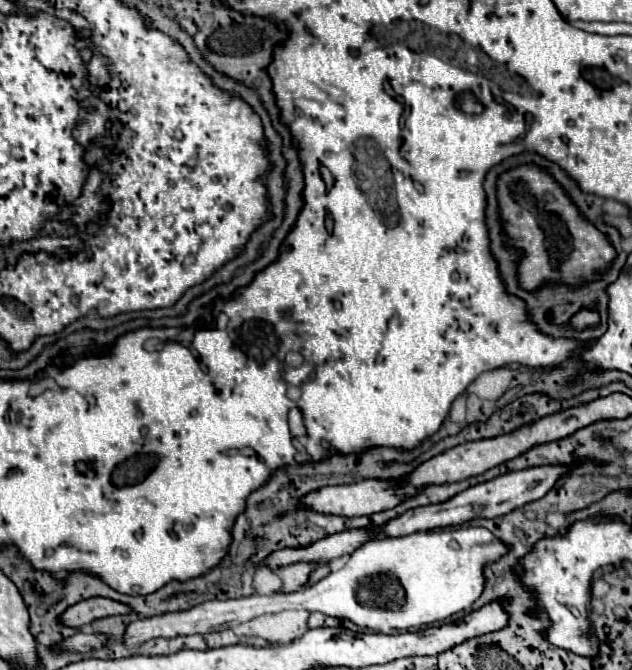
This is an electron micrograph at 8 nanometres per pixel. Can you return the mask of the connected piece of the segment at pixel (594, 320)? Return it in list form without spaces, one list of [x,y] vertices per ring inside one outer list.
[[[583,309],[581,313],[577,313],[577,315],[573,317],[573,321],[571,321],[571,325],[573,325],[575,329],[595,327],[597,323],[599,323],[599,315],[597,315],[597,311],[587,311],[587,309]]]

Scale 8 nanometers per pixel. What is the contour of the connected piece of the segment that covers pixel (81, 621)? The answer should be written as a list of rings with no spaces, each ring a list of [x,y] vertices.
[[[93,597],[93,599],[85,599],[85,601],[69,607],[63,613],[61,621],[63,621],[63,625],[69,625],[69,627],[83,627],[95,619],[109,617],[109,615],[125,615],[129,611],[131,609],[127,605],[121,605],[117,601],[111,601],[105,597]]]

